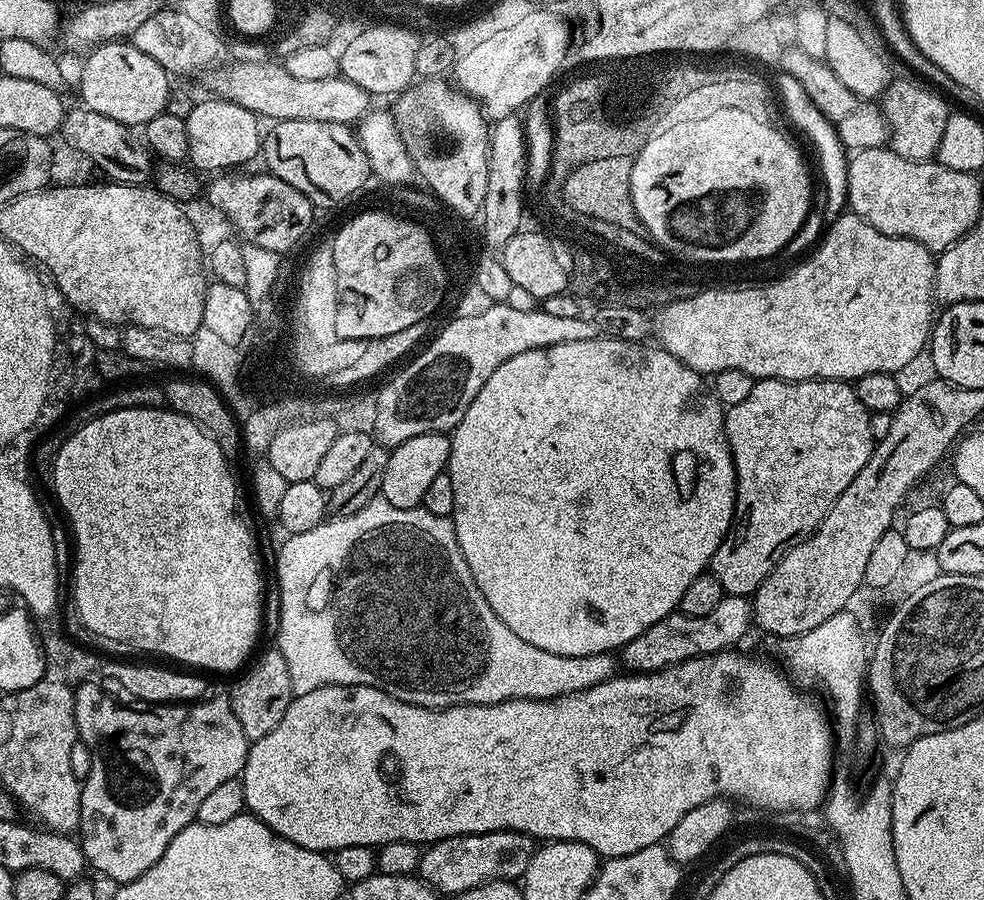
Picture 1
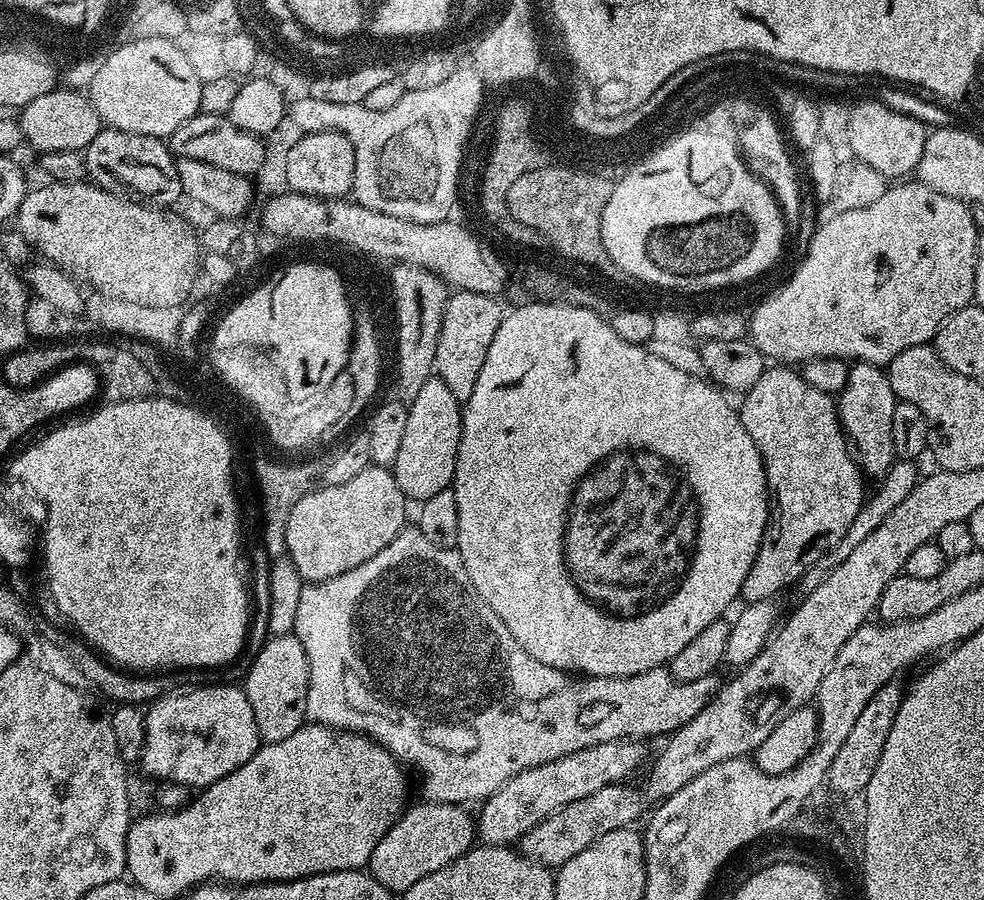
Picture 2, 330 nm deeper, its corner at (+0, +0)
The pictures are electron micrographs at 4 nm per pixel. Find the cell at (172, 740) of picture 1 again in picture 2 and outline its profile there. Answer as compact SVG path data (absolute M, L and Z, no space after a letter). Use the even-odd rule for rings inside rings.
M215 682L216 684L204 684L201 688L192 688L189 692L173 691L165 694L147 705L144 715L145 742L144 749L138 761L138 767L148 776L153 776L153 781L167 782L169 784L184 784L193 790L203 790L208 785L218 782L218 778L226 778L238 766L242 766L254 753L260 749L261 738L258 734L258 722L254 722L254 710L250 710L250 698L246 698L243 687L237 686L232 682Z

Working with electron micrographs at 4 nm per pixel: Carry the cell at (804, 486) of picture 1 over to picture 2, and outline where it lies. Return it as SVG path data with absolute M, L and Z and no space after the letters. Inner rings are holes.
M768 366L765 367L762 378L758 378L758 382L754 382L754 386L750 386L750 390L743 393L741 404L738 404L740 413L740 421L742 426L746 426L746 434L750 434L750 438L754 438L754 446L758 446L758 454L764 463L764 473L766 474L766 482L768 483L768 524L764 527L764 537L758 546L758 554L754 558L754 566L750 566L750 574L746 574L746 582L742 582L739 599L744 604L753 604L754 602L762 602L779 597L779 592L783 588L788 588L803 580L806 570L810 566L814 566L814 562L818 562L818 558L822 558L822 554L826 554L826 550L830 550L830 546L834 546L842 538L842 534L846 534L846 530L850 526L850 522L854 522L858 510L863 506L866 499L866 488L864 492L864 483L866 477L860 471L860 465L856 463L856 457L850 451L847 436L844 435L844 427L840 424L840 413L838 404L833 397L822 394L822 390L814 390L814 386L810 386L810 382L804 380L803 375L795 367L792 366Z

